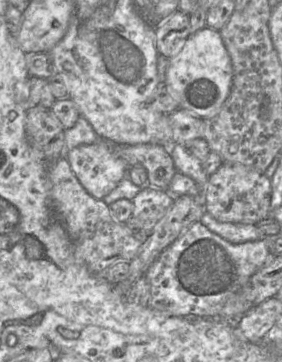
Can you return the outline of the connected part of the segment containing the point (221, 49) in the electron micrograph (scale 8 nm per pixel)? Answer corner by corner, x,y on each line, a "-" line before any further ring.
204,27
190,34
178,54
169,59
166,85
177,94
179,108
205,119
215,115
229,96
233,67
219,31

